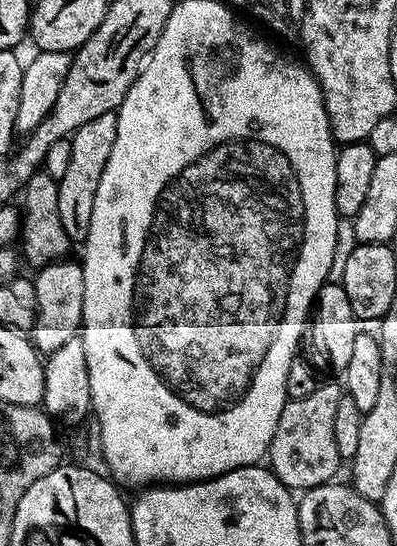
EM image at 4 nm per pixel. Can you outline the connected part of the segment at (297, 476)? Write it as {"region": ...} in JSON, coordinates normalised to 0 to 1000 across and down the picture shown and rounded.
{"region":[[[801,701],[773,729],[720,731],[703,780],[693,780],[688,808],[673,830],[675,855],[730,897],[791,894],[841,877],[849,855],[864,850],[854,824],[844,824],[844,756],[864,723],[856,701]]]}

